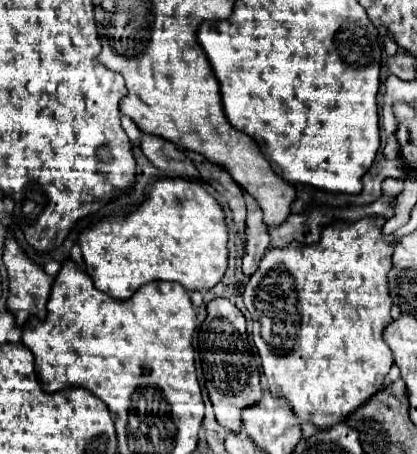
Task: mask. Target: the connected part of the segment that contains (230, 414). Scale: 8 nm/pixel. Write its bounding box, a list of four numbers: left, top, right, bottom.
[197,298,263,434]

